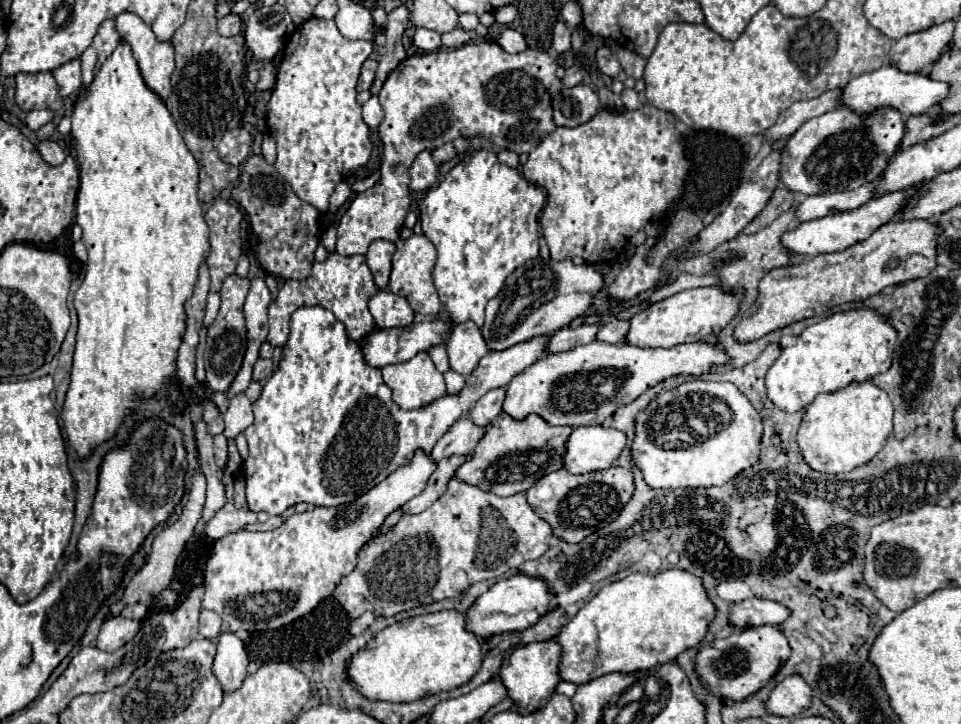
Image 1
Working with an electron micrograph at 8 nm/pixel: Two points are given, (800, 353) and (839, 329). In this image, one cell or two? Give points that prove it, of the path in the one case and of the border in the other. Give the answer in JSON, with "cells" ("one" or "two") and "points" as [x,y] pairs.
{"cells":"one","points":[[816,353]]}

